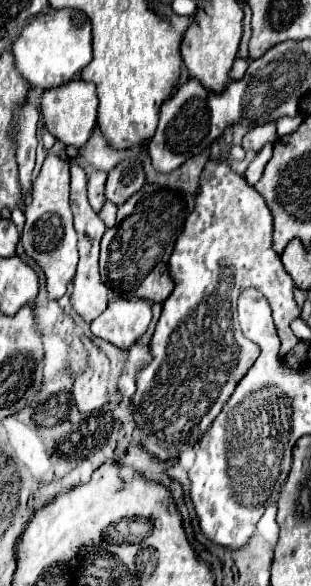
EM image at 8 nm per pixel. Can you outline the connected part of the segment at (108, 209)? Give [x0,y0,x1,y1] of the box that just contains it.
[100,203,118,227]

